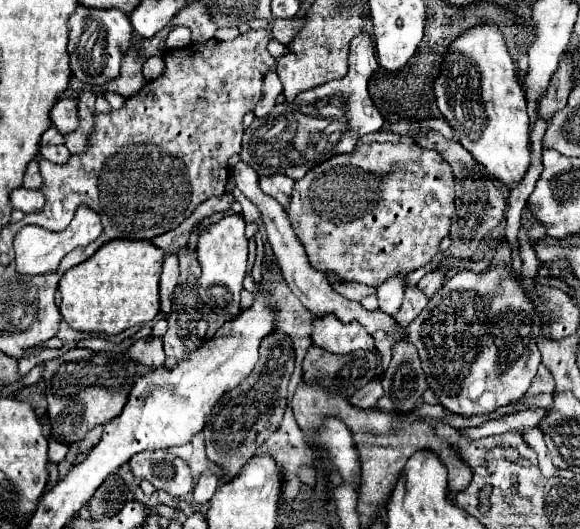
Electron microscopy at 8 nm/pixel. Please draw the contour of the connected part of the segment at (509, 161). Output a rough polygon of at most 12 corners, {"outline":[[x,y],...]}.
{"outline":[[498,26],[452,42],[434,82],[456,140],[504,186],[530,118]]}

